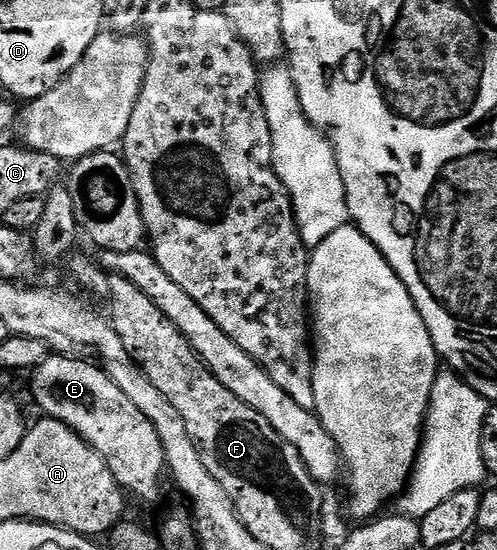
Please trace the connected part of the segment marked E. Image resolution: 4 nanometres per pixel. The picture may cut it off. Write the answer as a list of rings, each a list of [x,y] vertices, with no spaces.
[[[47,355],[46,360],[33,369],[30,388],[34,391],[34,400],[43,408],[45,415],[52,420],[64,422],[76,435],[82,436],[106,460],[112,474],[127,493],[135,492],[142,500],[154,500],[158,496],[158,487],[162,484],[162,475],[167,475],[166,451],[156,432],[156,426],[140,414],[132,398],[108,378],[108,374],[97,363],[88,360],[74,360],[70,356]]]

